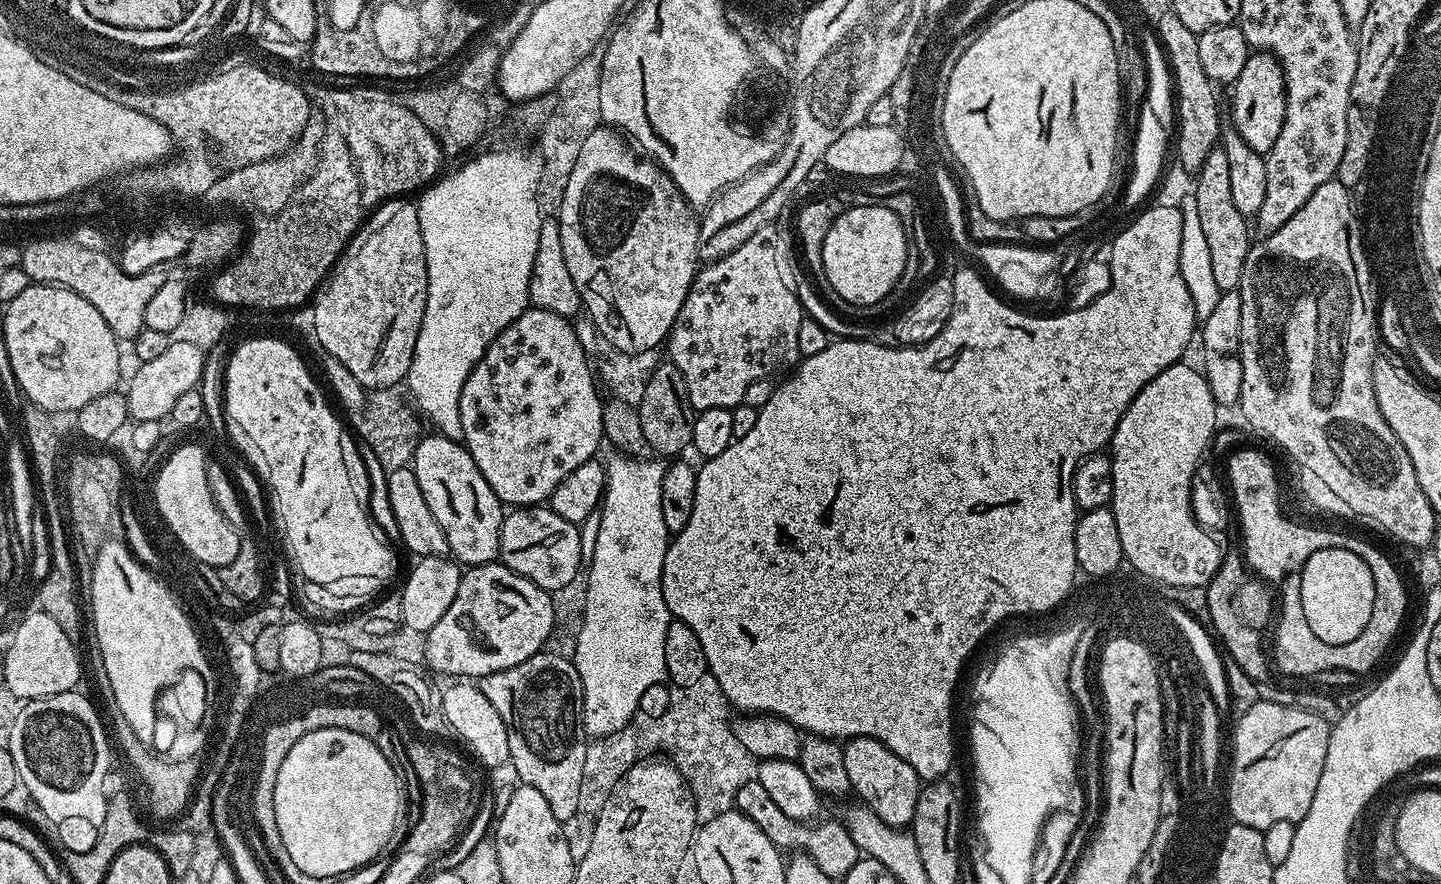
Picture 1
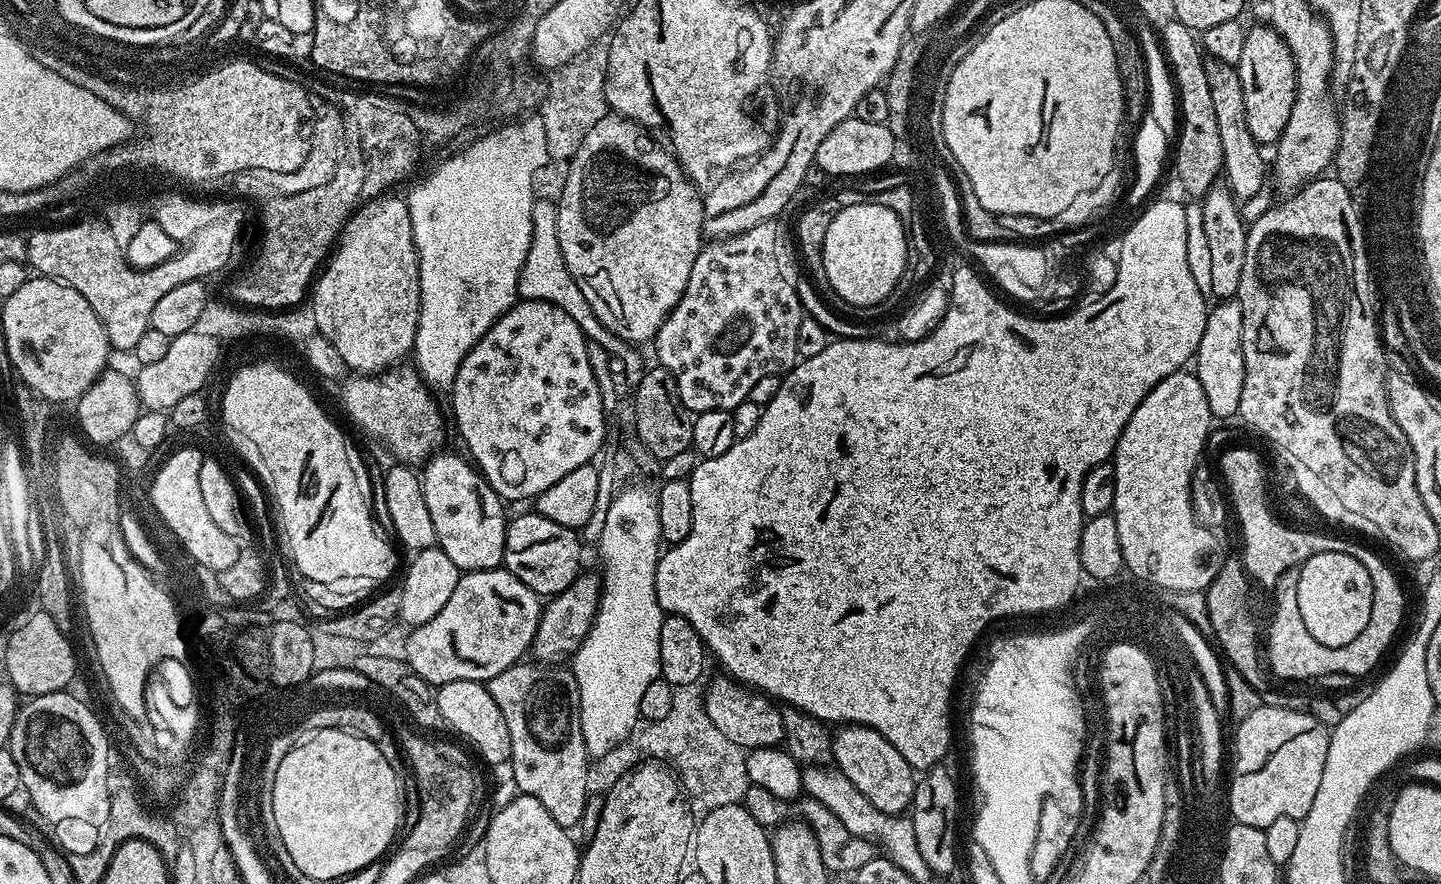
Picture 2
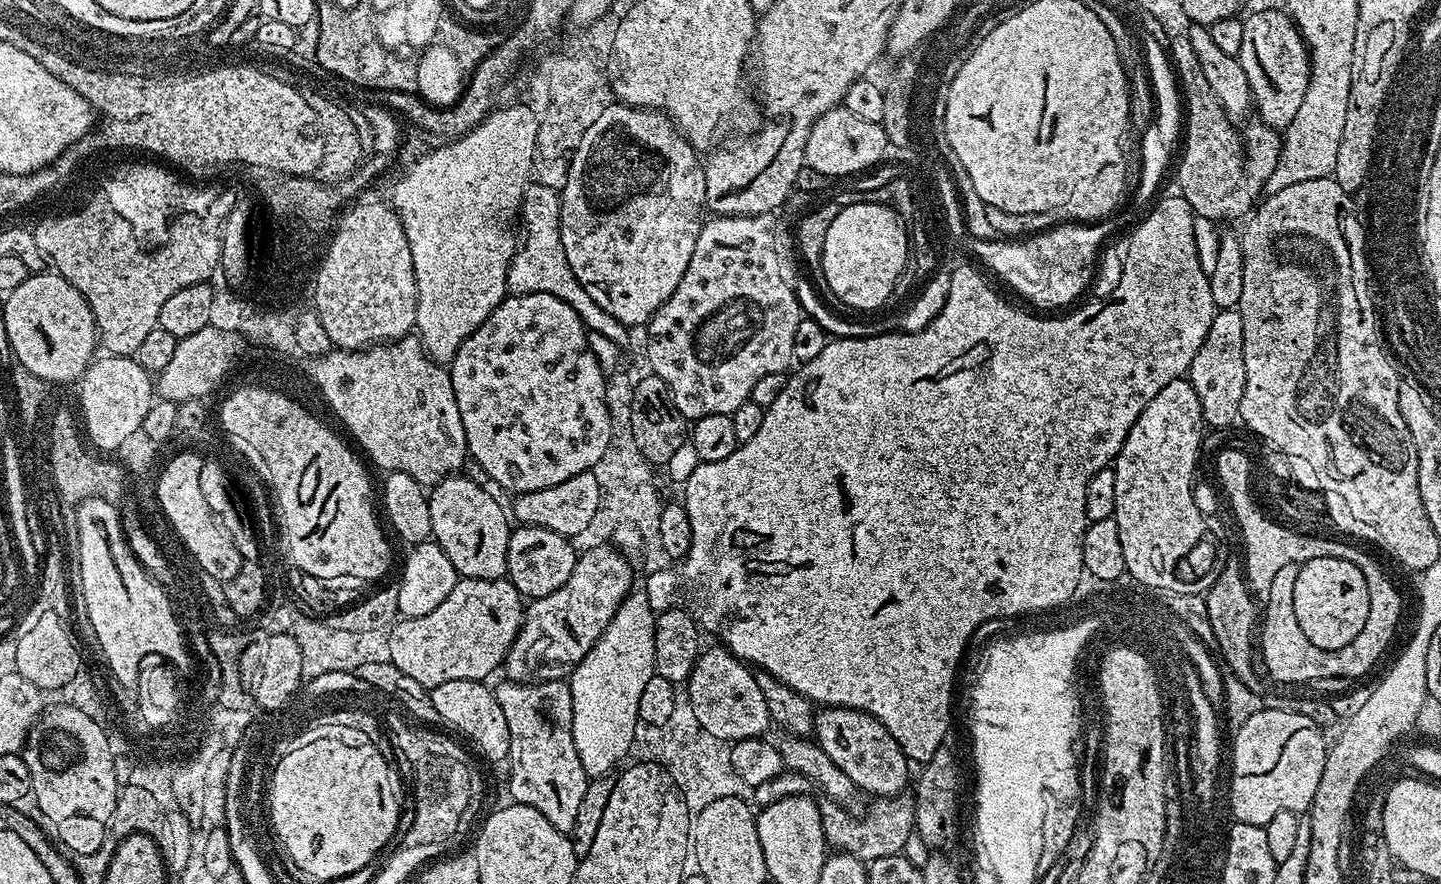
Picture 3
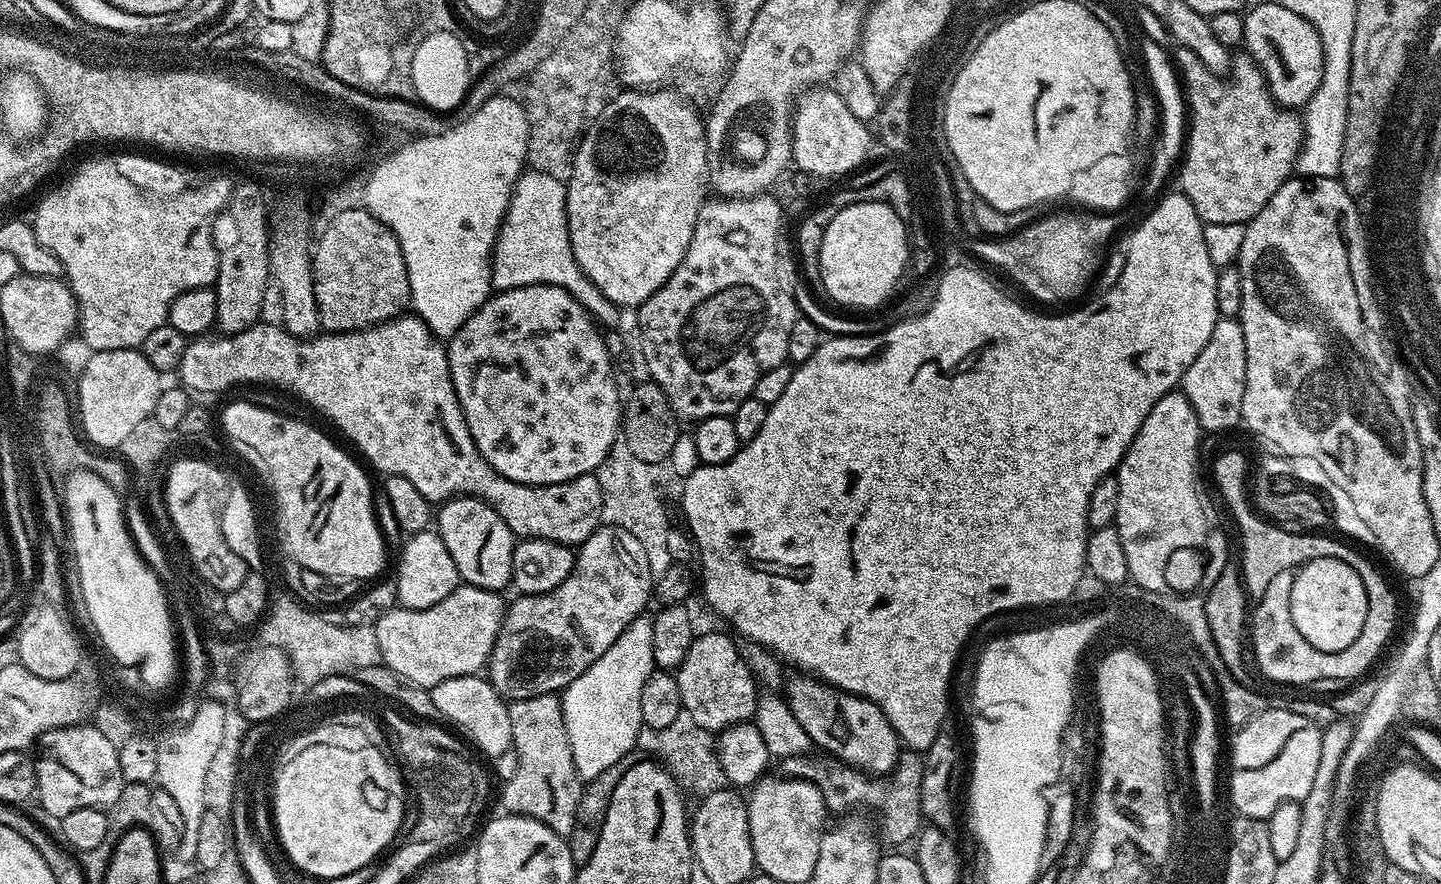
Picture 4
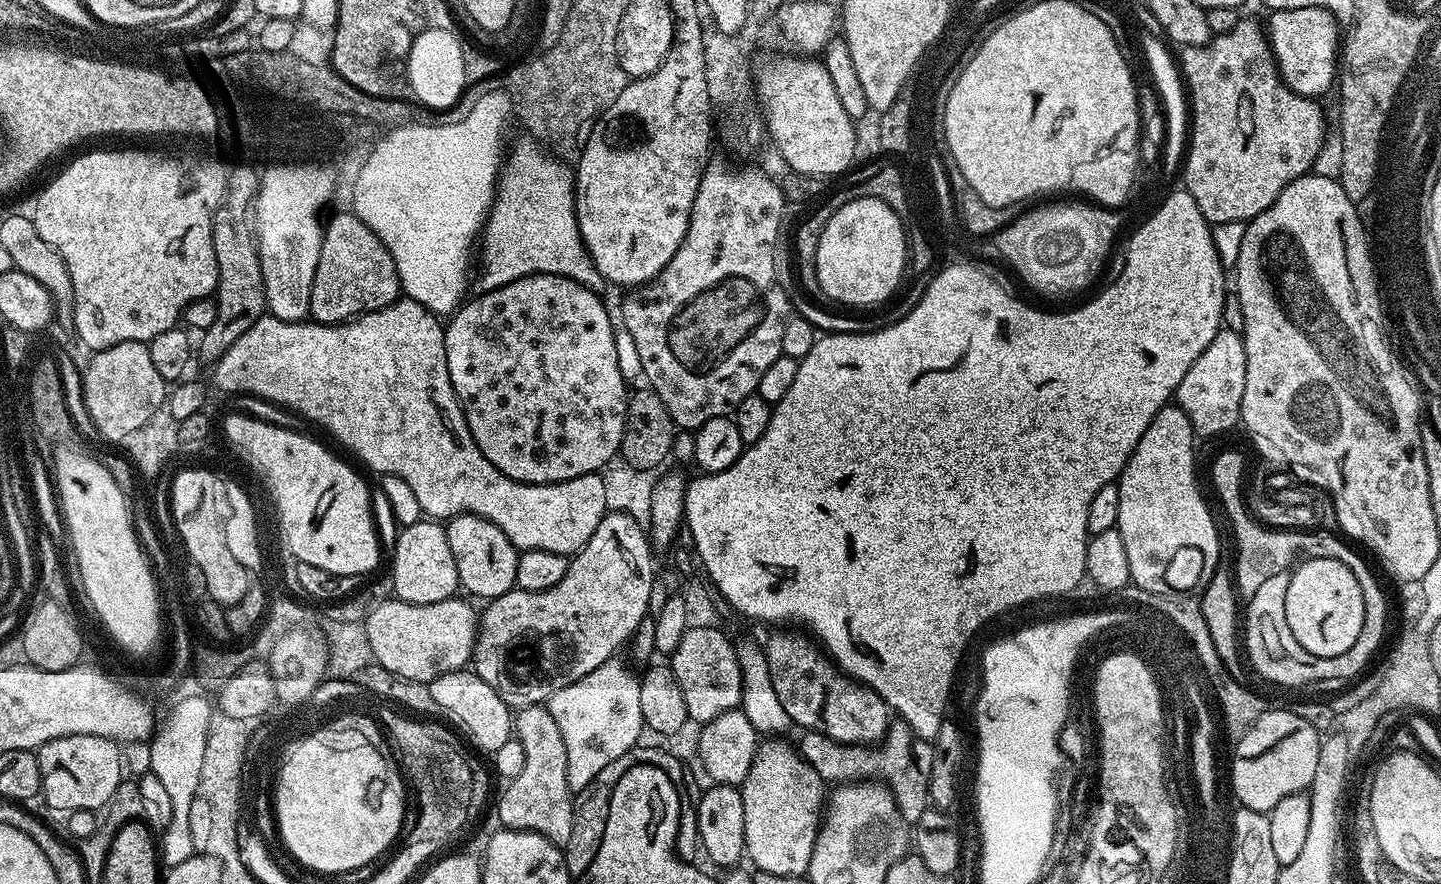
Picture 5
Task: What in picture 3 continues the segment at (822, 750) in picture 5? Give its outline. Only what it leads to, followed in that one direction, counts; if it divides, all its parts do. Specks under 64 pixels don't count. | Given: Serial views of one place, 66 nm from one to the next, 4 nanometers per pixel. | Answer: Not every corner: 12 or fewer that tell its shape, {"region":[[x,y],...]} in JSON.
{"region":[[821,795],[824,843],[865,862],[903,853],[914,796],[871,801],[855,820]]}

